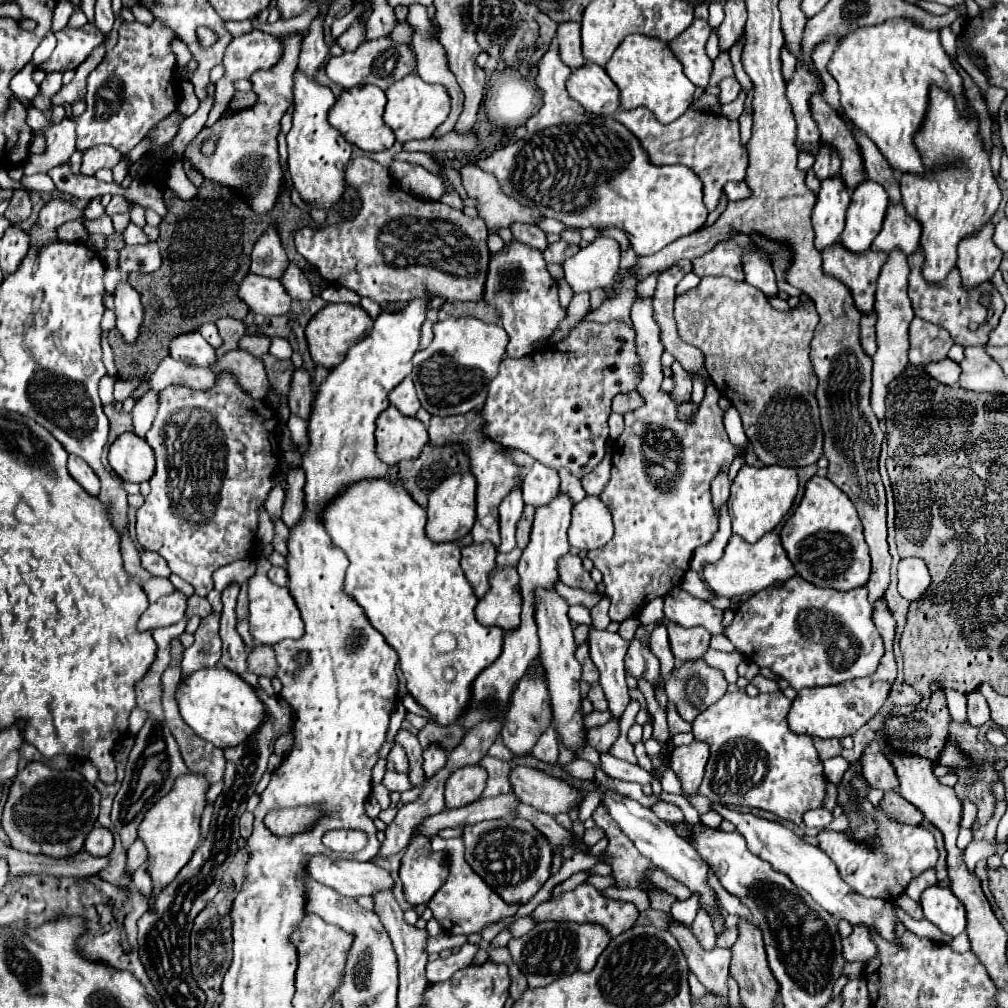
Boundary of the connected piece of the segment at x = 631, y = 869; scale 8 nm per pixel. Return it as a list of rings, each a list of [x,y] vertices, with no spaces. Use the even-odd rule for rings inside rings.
[[[598,806],[592,814],[594,824],[602,830],[606,830],[606,836],[610,840],[608,848],[606,848],[606,862],[612,866],[612,876],[616,878],[616,886],[618,888],[626,888],[626,886],[638,886],[642,880],[646,878],[646,868],[652,868],[652,864],[636,854],[634,844],[626,838],[626,834],[620,834],[618,826],[612,822],[610,814],[606,812],[604,806]]]

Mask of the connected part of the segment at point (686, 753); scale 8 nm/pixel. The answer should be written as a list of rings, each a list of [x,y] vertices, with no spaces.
[[[694,740],[692,744],[678,746],[672,750],[670,766],[682,780],[682,790],[694,794],[704,778],[704,766],[708,760],[708,744]]]

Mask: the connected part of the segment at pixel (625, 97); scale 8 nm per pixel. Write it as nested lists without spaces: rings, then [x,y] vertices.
[[[632,34],[622,40],[612,60],[606,64],[606,72],[620,90],[622,110],[646,106],[656,114],[656,120],[664,124],[676,120],[680,114],[686,112],[696,90],[696,86],[692,86],[692,82],[684,76],[682,66],[668,48],[668,44],[664,44],[658,38],[648,38],[642,34]]]

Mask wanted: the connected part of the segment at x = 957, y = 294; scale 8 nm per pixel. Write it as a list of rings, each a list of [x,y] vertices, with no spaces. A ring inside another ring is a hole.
[[[914,252],[912,256],[908,256],[908,264],[910,264],[910,284],[908,284],[908,296],[912,300],[912,310],[916,316],[920,316],[926,322],[932,322],[944,330],[950,332],[954,344],[960,346],[976,346],[976,344],[986,344],[988,340],[988,332],[994,330],[998,326],[998,320],[1002,316],[1004,310],[1004,302],[1002,296],[994,290],[992,284],[982,284],[974,294],[966,294],[960,286],[960,274],[958,270],[952,270],[948,274],[946,280],[942,280],[940,284],[926,284],[922,274],[920,274],[920,264],[924,262],[922,252]],[[980,296],[988,296],[988,304],[992,304],[992,314],[990,310],[980,304]]]

